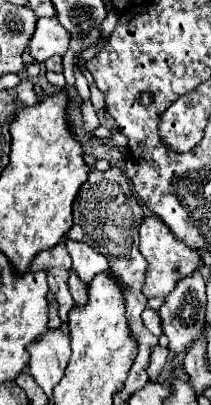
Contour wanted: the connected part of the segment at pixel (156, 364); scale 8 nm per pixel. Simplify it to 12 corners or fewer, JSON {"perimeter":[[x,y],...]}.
{"perimeter":[[154,346],[150,354],[150,380],[156,380],[168,358],[168,348]]}

